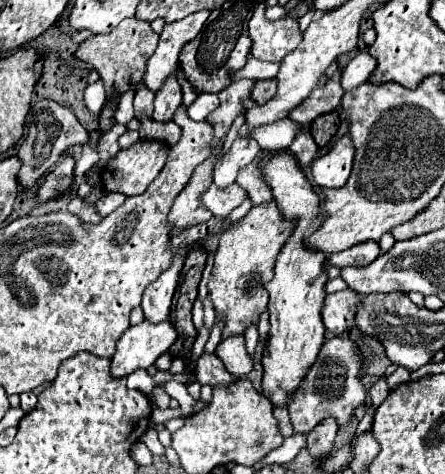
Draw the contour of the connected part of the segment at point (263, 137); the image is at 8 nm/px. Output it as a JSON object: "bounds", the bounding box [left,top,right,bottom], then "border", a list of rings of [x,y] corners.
{"bounds":[237,118,301,150],"border":[[[281,118],[263,126],[249,126],[245,122],[237,134],[243,138],[253,138],[265,150],[285,150],[289,148],[289,142],[293,142],[297,132],[301,132],[301,128],[295,126],[295,122],[289,122],[289,118]]]}

